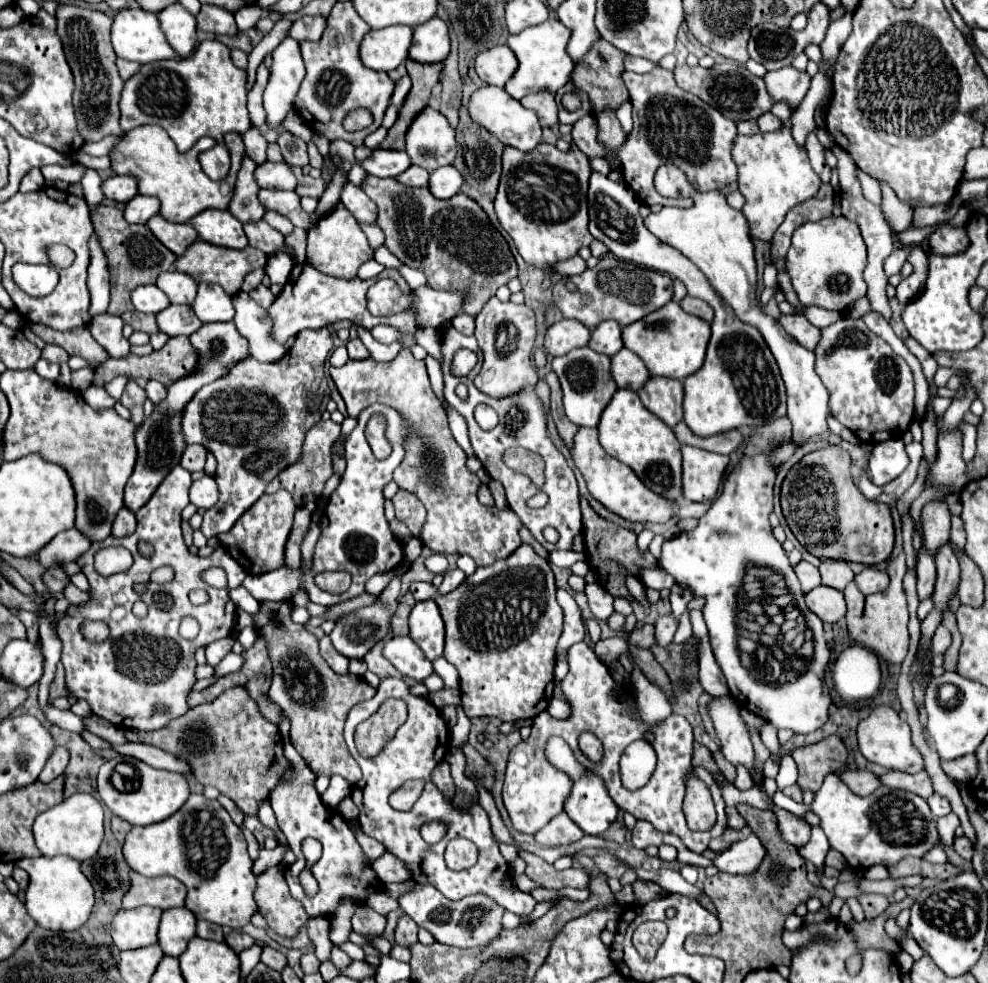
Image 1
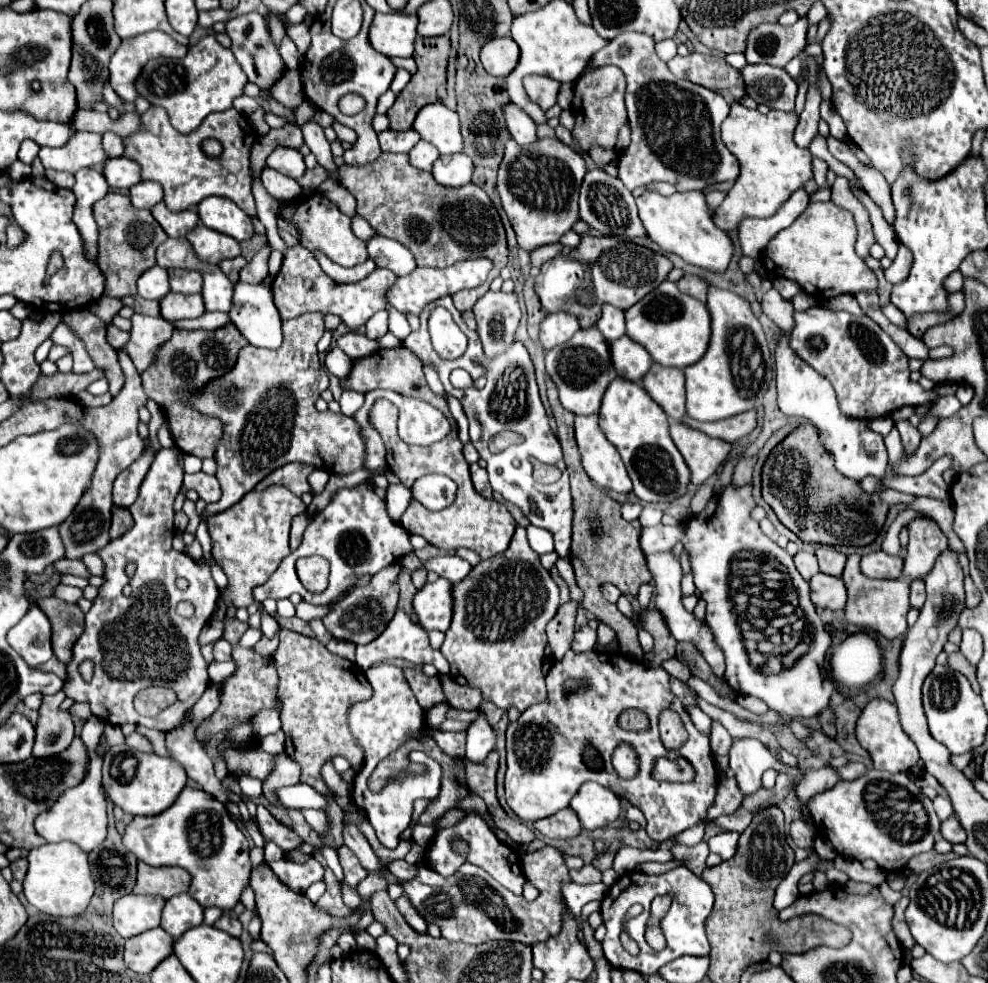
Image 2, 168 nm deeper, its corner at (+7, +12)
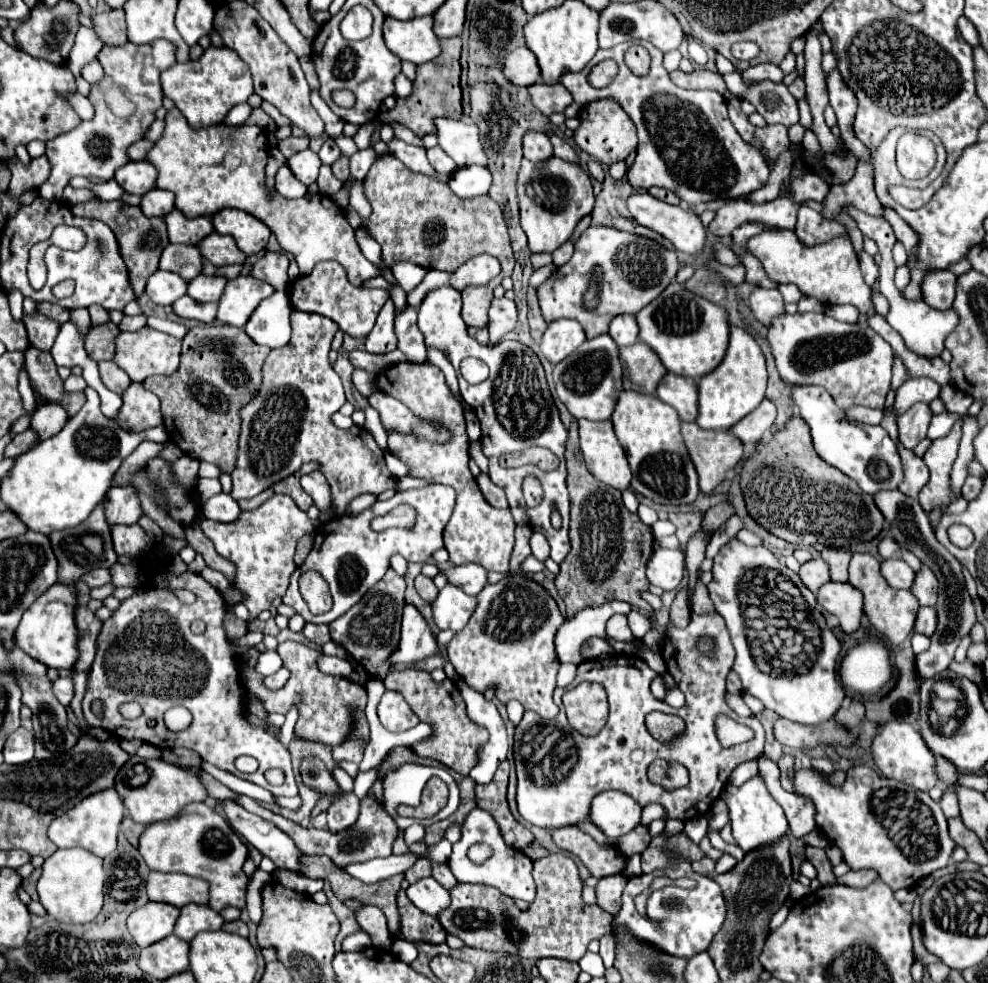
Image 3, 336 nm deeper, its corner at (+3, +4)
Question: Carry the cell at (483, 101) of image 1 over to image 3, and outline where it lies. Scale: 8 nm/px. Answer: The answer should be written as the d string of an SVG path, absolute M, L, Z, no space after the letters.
M529 131L523 137L523 153L525 153L525 159L529 159L533 163L541 163L541 161L553 157L553 145L545 133Z

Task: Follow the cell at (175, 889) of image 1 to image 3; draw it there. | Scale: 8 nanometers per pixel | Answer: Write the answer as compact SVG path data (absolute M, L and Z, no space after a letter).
M151 871L147 881L147 893L151 901L165 901L175 907L183 907L189 903L207 903L209 883L205 883L205 879L189 877L183 873Z

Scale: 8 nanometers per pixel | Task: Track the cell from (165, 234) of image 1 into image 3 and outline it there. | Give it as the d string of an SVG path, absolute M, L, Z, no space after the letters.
M173 209L165 217L167 229L169 229L169 241L171 243L189 243L189 245L199 245L207 235L215 231L213 223L209 217L197 217L189 219L181 211Z

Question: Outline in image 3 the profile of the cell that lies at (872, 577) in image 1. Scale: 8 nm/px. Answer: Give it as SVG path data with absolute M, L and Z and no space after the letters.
M887 559L881 563L881 573L887 579L887 583L895 589L909 589L915 581L915 571L899 559Z

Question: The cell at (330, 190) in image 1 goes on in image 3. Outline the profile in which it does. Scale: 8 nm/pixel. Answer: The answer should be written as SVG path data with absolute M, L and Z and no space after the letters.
M339 135L335 141L337 141L337 145L339 145L339 149L341 149L341 153L343 153L343 155L349 155L349 157L351 157L355 151L359 151L359 149L357 149L357 145L355 145L355 141L353 141L353 137Z

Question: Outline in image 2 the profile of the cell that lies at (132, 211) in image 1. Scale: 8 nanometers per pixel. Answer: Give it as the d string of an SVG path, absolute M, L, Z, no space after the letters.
M141 181L129 189L129 199L137 209L151 209L163 199L163 189L155 181Z

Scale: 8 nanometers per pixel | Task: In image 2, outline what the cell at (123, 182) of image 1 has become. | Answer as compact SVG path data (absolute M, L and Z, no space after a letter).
M127 157L107 159L103 175L105 175L109 187L133 187L141 181L139 165Z

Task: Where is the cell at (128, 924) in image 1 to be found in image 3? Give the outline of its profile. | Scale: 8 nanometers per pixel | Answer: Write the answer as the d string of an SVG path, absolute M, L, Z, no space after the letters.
M151 901L151 903L135 909L129 915L127 927L137 945L149 947L173 933L177 917L179 917L177 907L173 907L169 903L153 903Z

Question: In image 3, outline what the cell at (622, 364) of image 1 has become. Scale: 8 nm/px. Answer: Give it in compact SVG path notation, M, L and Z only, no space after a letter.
M629 345L621 347L621 365L623 365L623 389L639 391L643 395L653 395L661 377L665 377L667 369L657 359L657 353L645 345Z

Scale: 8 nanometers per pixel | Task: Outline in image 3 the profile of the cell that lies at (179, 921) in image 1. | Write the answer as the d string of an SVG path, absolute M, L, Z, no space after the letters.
M185 905L175 923L175 935L191 941L201 931L219 931L223 927L223 917L209 905Z

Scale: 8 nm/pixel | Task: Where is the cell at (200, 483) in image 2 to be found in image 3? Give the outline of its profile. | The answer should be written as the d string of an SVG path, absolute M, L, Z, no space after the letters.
M219 493L219 495L213 495L209 501L203 503L203 509L201 513L211 519L211 521L219 521L219 523L233 523L239 519L241 515L241 509L237 505L237 501L227 495L227 493Z

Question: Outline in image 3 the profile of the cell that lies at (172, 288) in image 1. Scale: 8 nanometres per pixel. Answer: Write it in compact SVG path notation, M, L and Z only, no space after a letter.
M197 275L197 279L191 279L189 281L189 289L187 289L187 295L193 297L195 301L201 301L201 303L217 303L223 295L223 289L225 289L225 283L227 279L225 277L205 277L205 275Z

